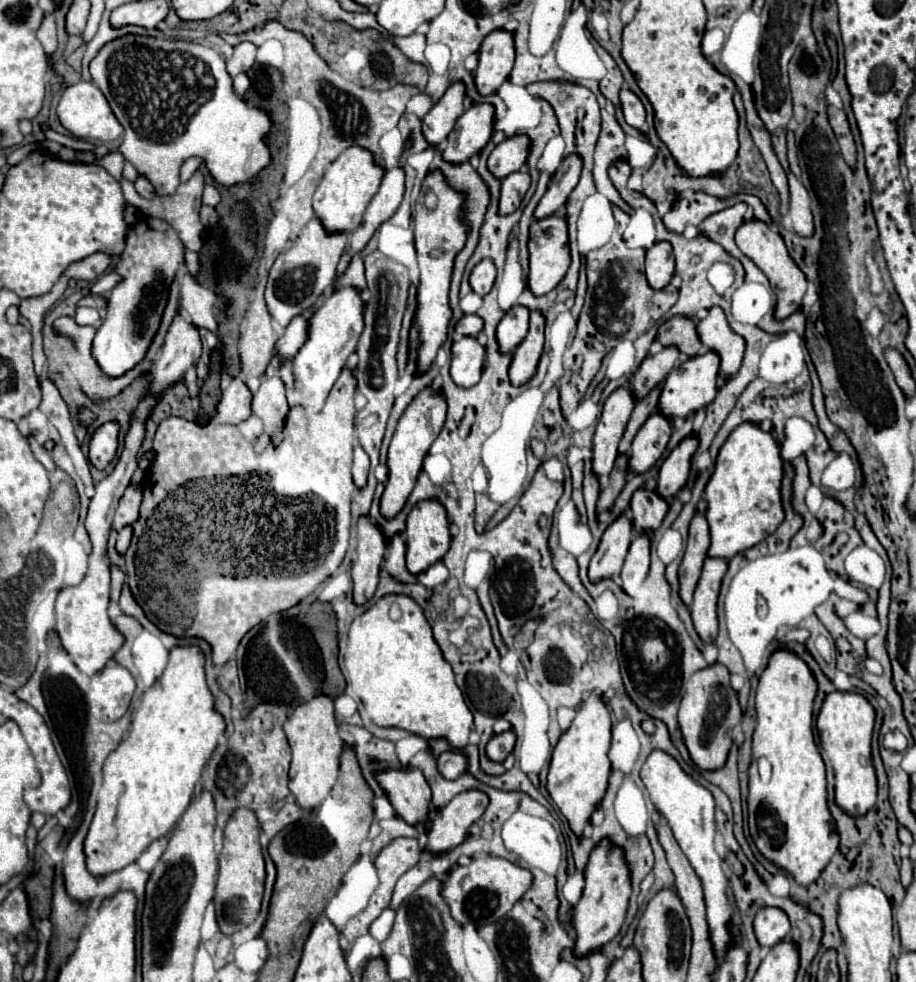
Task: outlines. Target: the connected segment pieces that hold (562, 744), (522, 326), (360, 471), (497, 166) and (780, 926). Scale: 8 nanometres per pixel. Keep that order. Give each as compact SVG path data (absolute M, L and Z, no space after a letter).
M590 694L580 704L576 718L572 720L570 728L560 736L552 752L546 790L552 802L562 812L562 816L568 820L570 830L576 834L576 838L582 838L584 828L590 824L590 816L602 802L608 786L608 776L612 772L608 760L610 728L612 728L612 720L608 706L602 702L602 698Z
M524 306L510 308L496 328L498 350L502 354L514 352L514 348L524 340L528 332L528 310Z
M358 446L354 448L354 464L352 464L352 478L354 478L354 484L358 488L364 488L366 486L366 476L368 476L368 466L370 466L370 460L368 460L368 454Z
M512 136L500 142L490 158L488 158L488 170L496 178L506 178L512 172L518 172L524 168L528 158L528 138L526 136Z
M764 908L758 910L754 918L754 934L758 938L758 944L768 950L790 938L790 922L784 918L782 910Z

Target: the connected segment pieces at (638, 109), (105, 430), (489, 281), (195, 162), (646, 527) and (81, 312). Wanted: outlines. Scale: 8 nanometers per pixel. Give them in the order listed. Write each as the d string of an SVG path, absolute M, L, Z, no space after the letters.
M622 88L620 100L622 100L622 110L624 110L626 124L630 124L634 128L640 128L646 122L646 112L644 112L644 106L638 100L638 96L634 92L630 92L628 88Z
M108 422L94 432L90 440L88 458L96 468L102 470L112 462L112 458L116 456L116 450L118 450L118 424Z
M482 260L474 266L472 274L470 274L470 288L478 294L478 296L486 296L494 284L496 278L496 268L492 260Z
M188 158L188 160L182 164L182 168L180 168L180 182L186 182L186 180L200 168L200 164L202 164L200 158Z
M636 490L630 502L630 510L632 510L632 524L634 530L638 534L648 534L648 532L656 532L668 512L668 504L650 490Z
M78 308L74 320L76 320L76 324L80 324L80 326L98 326L100 314L98 314L98 310L94 310L94 308Z

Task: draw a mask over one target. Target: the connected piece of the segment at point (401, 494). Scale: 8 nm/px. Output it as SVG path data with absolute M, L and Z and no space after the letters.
M432 388L422 390L414 398L414 402L408 406L408 410L404 410L404 414L402 414L398 426L396 426L396 432L392 436L392 442L390 442L390 448L388 448L388 460L386 460L388 482L386 482L384 494L380 498L380 514L386 520L394 518L402 510L406 498L410 496L410 492L416 484L418 472L422 470L422 460L424 460L430 444L440 434L440 430L444 426L444 420L446 420L446 400L444 400L442 394L434 394Z

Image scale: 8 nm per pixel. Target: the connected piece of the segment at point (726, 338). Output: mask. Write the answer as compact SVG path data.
M718 306L710 308L708 316L698 322L696 332L698 332L700 342L718 354L720 374L726 380L732 378L740 370L740 364L742 364L744 338L732 332L722 308Z

